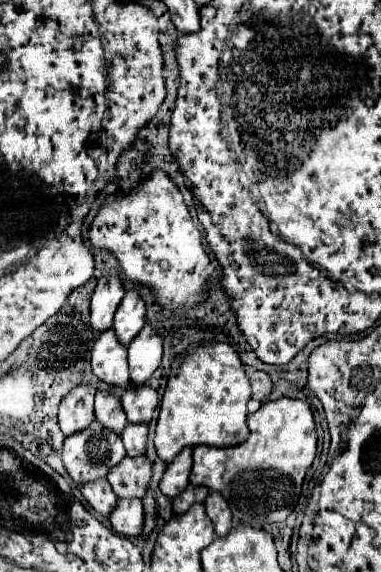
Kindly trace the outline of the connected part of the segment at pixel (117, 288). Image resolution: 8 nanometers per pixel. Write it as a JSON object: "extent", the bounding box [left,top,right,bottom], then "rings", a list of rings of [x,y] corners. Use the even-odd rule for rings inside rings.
{"extent":[90,273,124,335],"rings":[[[104,273],[98,279],[98,285],[90,301],[90,327],[94,335],[100,335],[112,327],[114,313],[124,297],[124,287],[118,273]]]}

